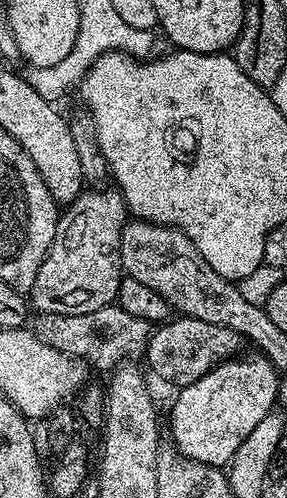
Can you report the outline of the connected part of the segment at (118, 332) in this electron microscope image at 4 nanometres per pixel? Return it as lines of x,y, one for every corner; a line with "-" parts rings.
116,306
91,310
91,314
78,316
47,314
46,316
38,315
36,319
32,321
31,328
38,338
55,346
66,356
75,356
92,367
94,364
97,368
112,370
137,358
133,356
144,357
145,350
149,346
150,321
131,318
127,310

